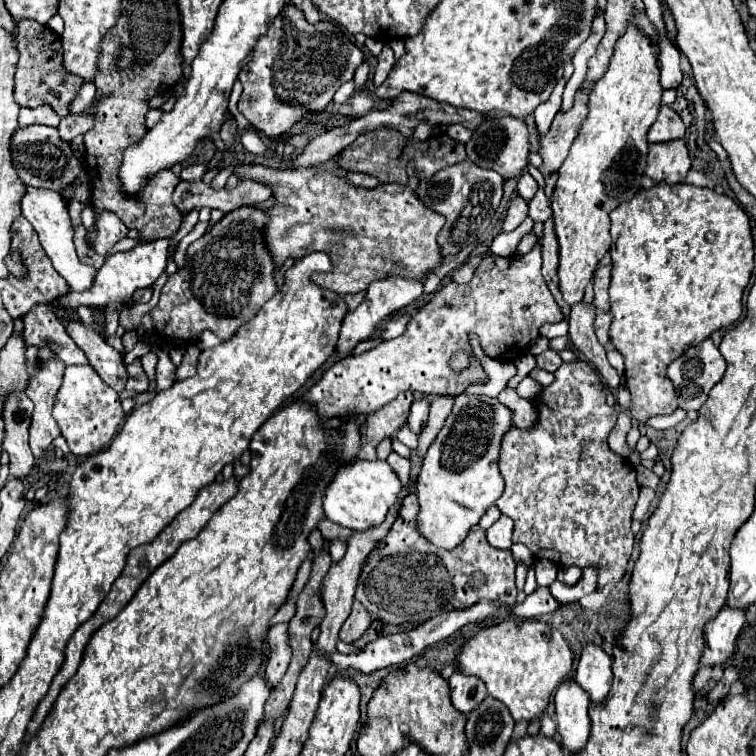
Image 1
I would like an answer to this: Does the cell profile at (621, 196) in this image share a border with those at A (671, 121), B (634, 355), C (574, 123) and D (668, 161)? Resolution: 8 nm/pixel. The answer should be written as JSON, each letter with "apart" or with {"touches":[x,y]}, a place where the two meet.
{"A":{"touches":[651,125]},"B":{"touches":[610,219]},"C":{"touches":[578,129]},"D":{"touches":[646,158]}}

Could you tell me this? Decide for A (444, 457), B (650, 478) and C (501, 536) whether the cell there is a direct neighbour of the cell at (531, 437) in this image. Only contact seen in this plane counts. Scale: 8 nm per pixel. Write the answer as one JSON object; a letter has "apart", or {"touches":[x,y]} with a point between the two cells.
{"A":{"touches":[499,466]},"B":{"touches":[636,478]},"C":{"touches":[513,525]}}

